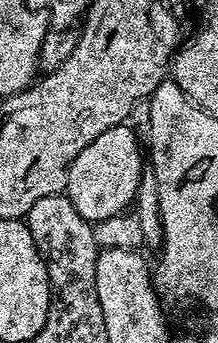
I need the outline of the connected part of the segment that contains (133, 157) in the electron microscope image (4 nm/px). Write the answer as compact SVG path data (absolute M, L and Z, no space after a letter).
M122 124L95 136L95 140L75 156L69 169L67 193L79 216L91 223L102 222L116 214L126 213L134 205L143 169L141 146L143 150L142 139L141 142L137 139L136 132L129 124Z

